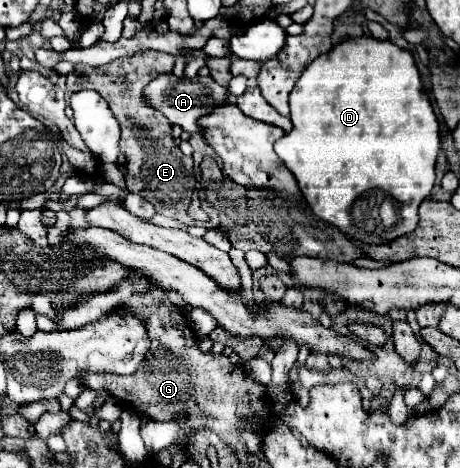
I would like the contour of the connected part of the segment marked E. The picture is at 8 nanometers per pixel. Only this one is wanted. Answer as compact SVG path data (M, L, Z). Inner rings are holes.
M143 52L135 54L131 58L119 58L105 66L97 68L85 68L79 70L79 64L75 66L75 72L67 76L69 90L79 88L93 88L97 90L109 104L111 112L119 120L121 126L121 140L119 140L119 160L117 166L125 174L127 188L133 194L139 194L141 198L149 200L155 210L167 218L175 218L183 222L185 226L195 224L193 218L189 218L187 208L191 206L191 196L195 190L195 174L193 174L193 158L181 154L181 150L173 144L169 122L163 120L163 116L157 110L151 110L151 106L143 106L143 86L155 78L155 74L173 70L175 58L165 52ZM77 72L87 74L85 82L79 82L75 76Z

